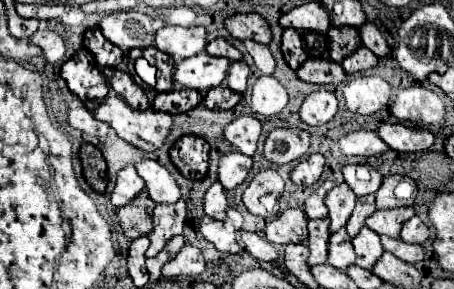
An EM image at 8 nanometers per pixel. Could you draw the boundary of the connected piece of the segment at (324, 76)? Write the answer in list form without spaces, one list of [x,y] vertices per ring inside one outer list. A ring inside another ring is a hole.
[[[308,58],[298,70],[296,76],[304,82],[312,84],[338,84],[346,80],[346,74],[340,64],[332,60],[318,60],[318,58]]]

